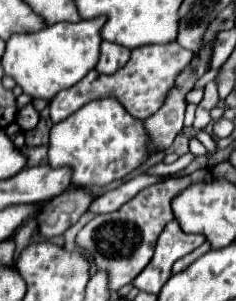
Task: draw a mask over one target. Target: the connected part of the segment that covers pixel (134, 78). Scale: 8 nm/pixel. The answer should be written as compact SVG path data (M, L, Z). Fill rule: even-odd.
M177 42L139 46L139 48L131 50L129 62L121 70L117 70L115 74L105 76L105 74L99 74L97 70L91 70L81 82L77 82L77 86L71 86L69 90L63 90L61 94L57 94L57 98L53 98L53 102L49 106L51 120L61 122L61 120L69 118L73 112L77 112L81 106L85 106L87 102L99 100L99 98L115 98L123 104L123 108L131 116L145 120L163 106L169 90L175 86L177 74L185 66L189 66L191 60L193 60L193 52L185 50Z

